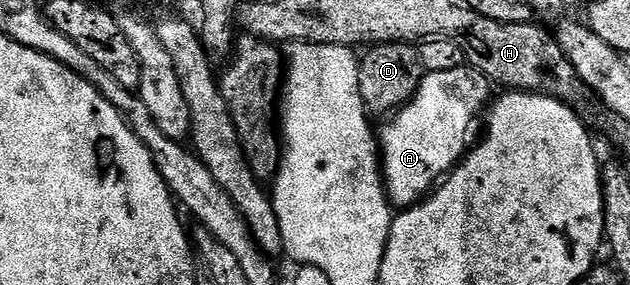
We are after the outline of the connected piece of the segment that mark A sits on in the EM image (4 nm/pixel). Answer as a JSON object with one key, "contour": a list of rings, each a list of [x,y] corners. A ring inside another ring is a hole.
{"contour":[[[470,64],[449,68],[449,72],[424,73],[414,98],[388,121],[392,122],[383,134],[381,130],[378,135],[383,180],[392,207],[406,208],[423,201],[440,179],[450,175],[463,161],[476,137],[479,113],[483,105],[485,110],[492,101],[491,89],[491,79]]]}

